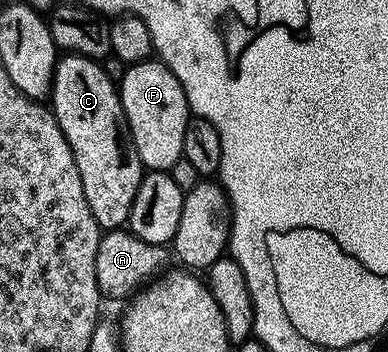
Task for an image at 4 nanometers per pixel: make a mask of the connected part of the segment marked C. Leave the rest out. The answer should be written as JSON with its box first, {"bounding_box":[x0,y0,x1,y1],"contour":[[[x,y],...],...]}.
{"bounding_box":[50,54,146,231],"contour":[[[64,54],[56,63],[50,109],[58,120],[58,128],[62,128],[62,136],[66,136],[66,144],[70,144],[70,152],[74,152],[74,164],[78,164],[78,176],[82,176],[82,192],[86,192],[86,204],[90,204],[94,220],[98,220],[101,231],[121,229],[128,221],[134,196],[138,196],[138,184],[142,184],[146,171],[128,134],[128,121],[117,83],[110,80],[97,59]]]}

